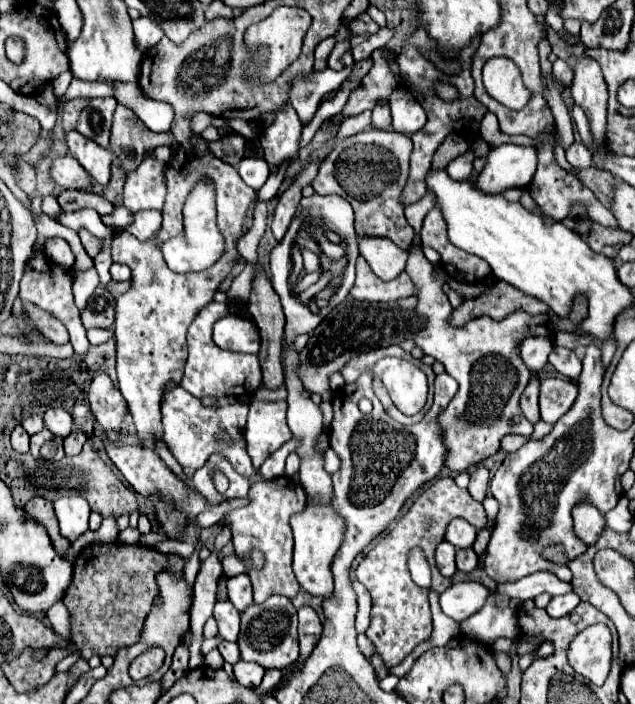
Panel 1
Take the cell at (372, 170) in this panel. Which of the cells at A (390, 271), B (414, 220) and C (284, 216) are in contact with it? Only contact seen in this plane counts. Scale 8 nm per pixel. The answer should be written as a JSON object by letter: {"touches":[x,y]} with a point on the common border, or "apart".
{"A":{"touches":[384,238]},"B":{"touches":[408,222]},"C":{"touches":[316,172]}}

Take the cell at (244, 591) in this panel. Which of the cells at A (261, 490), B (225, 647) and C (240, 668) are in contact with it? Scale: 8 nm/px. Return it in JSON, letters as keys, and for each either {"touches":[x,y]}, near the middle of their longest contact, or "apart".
{"A":{"touches":[251,587]},"B":"apart","C":"apart"}

